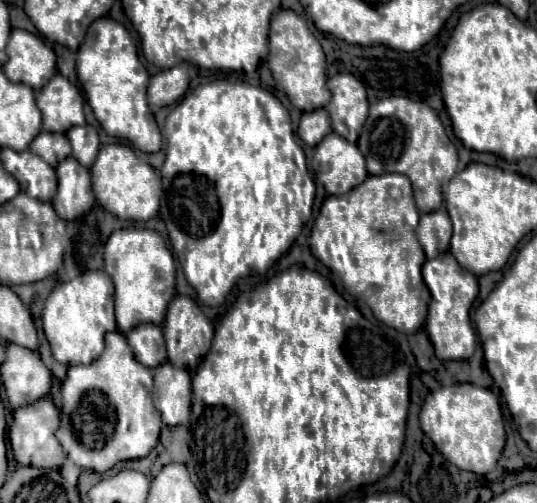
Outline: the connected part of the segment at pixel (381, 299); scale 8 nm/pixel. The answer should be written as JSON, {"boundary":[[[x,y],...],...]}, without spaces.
{"boundary":[[[384,173],[384,175],[370,175],[360,187],[354,187],[348,195],[342,197],[328,197],[318,217],[309,225],[310,251],[316,259],[320,259],[336,277],[342,279],[344,289],[364,301],[376,319],[386,323],[388,327],[400,331],[400,333],[414,333],[424,325],[428,303],[430,303],[430,291],[426,283],[422,281],[420,269],[426,261],[424,249],[420,247],[416,239],[418,229],[418,209],[414,205],[412,187],[406,175],[400,173]]]}

